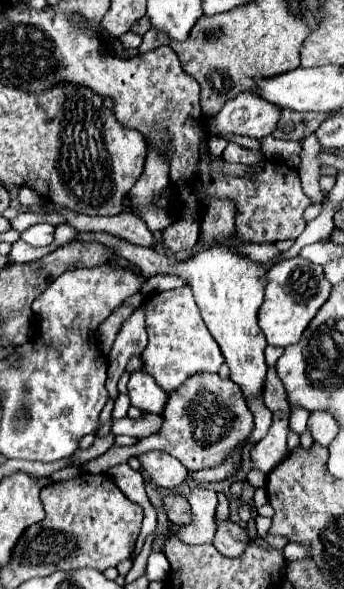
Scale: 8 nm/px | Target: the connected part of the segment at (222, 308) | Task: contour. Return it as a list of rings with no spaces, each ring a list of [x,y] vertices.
[[[78,233],[76,239],[82,243],[104,243],[110,251],[114,251],[114,255],[136,265],[144,277],[168,273],[168,275],[180,275],[188,279],[188,285],[192,287],[196,303],[202,311],[202,319],[206,321],[208,331],[220,345],[226,365],[230,367],[230,379],[242,389],[246,399],[262,395],[268,365],[264,361],[266,337],[258,327],[258,309],[262,305],[264,283],[266,283],[264,281],[266,269],[262,269],[260,263],[254,263],[238,255],[232,249],[232,241],[212,245],[210,249],[200,251],[194,259],[176,261],[176,259],[166,259],[158,255],[154,249],[136,247],[108,233]]]

